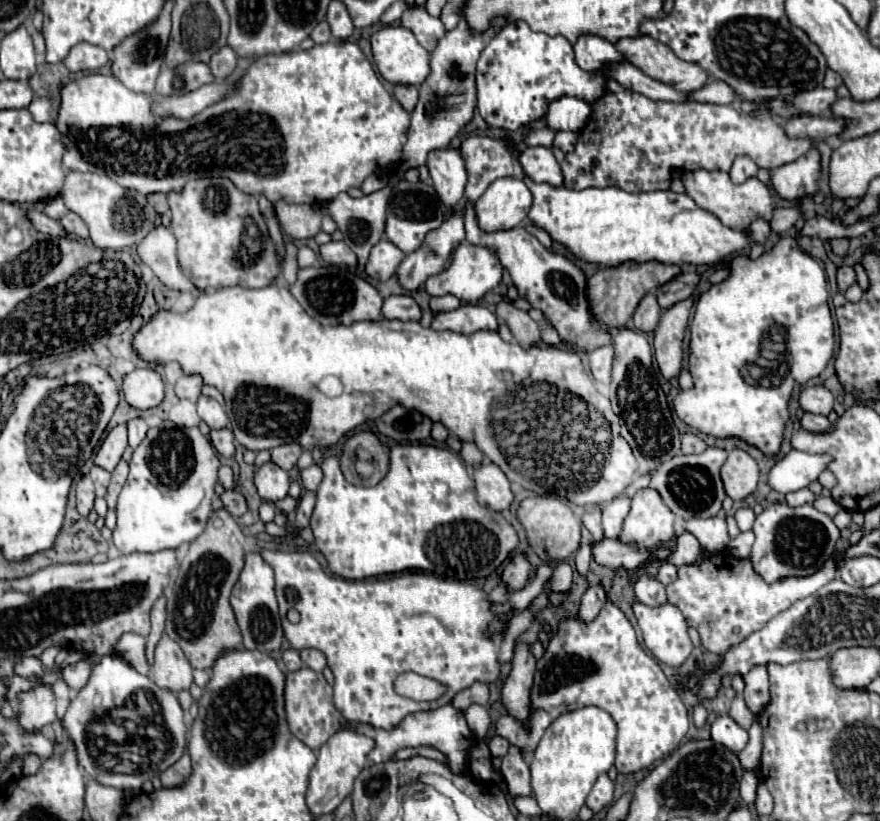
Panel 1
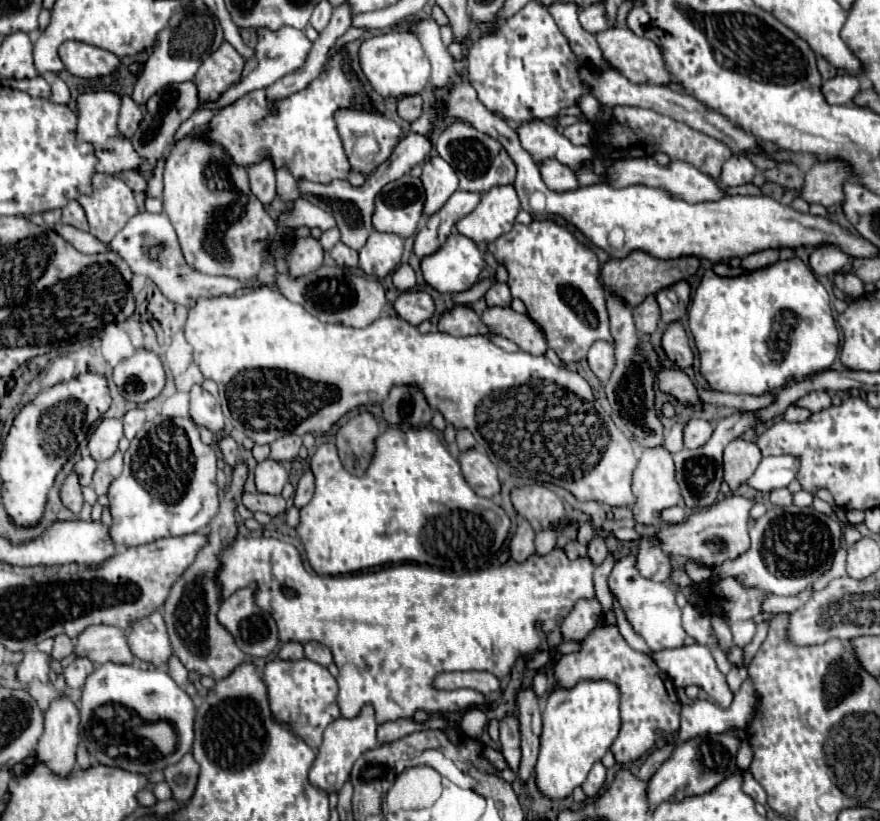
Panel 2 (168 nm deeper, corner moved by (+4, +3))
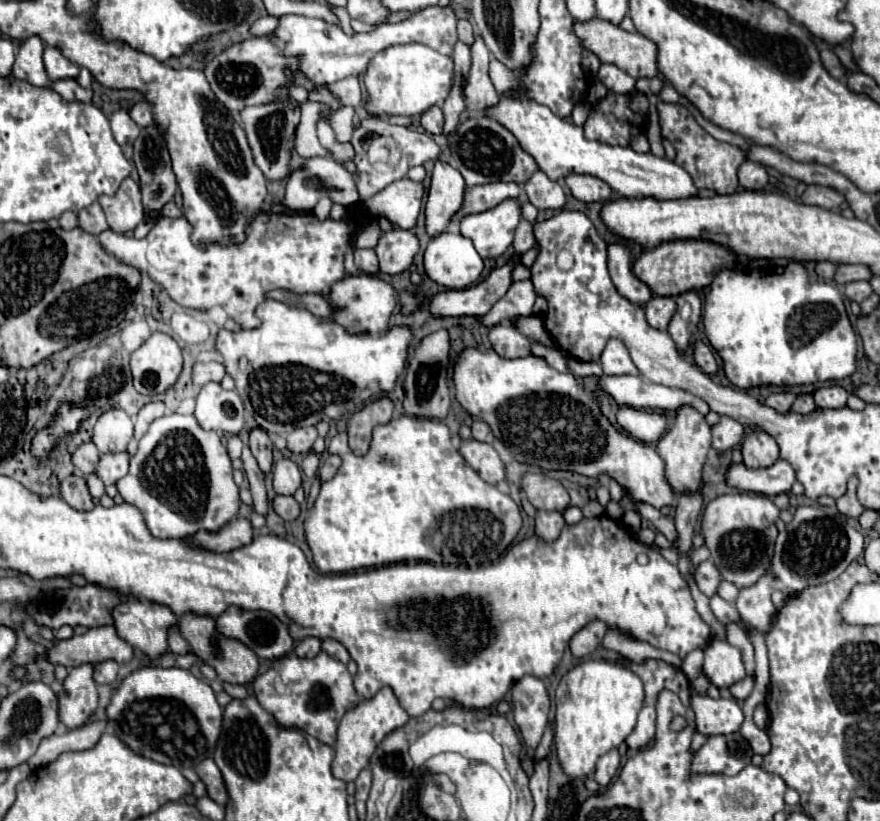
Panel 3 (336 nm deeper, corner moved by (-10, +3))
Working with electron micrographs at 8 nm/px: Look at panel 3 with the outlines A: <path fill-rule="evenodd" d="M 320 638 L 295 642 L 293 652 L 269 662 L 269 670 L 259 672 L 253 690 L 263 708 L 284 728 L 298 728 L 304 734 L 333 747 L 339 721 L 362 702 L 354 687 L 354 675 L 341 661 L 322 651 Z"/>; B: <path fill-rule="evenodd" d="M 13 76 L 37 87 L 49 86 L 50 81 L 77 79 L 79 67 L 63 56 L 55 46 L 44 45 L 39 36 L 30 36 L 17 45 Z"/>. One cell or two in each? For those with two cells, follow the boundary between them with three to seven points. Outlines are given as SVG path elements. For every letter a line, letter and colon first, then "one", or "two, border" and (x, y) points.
A: two, border (321, 651), (313, 657), (300, 657), (293, 652)
B: two, border (44, 45), (43, 65), (50, 80)

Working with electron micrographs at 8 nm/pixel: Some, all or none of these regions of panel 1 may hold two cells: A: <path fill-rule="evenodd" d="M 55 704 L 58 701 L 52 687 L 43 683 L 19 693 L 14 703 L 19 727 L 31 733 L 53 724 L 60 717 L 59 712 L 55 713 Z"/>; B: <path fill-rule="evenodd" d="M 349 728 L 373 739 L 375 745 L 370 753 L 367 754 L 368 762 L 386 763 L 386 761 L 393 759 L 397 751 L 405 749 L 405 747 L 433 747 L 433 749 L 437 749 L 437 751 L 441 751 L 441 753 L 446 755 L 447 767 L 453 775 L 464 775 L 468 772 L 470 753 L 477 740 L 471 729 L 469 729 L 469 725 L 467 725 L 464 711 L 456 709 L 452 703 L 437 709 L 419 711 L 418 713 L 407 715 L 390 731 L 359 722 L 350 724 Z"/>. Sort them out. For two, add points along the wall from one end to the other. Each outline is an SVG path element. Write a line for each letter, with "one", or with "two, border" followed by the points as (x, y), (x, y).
A: one
B: one

